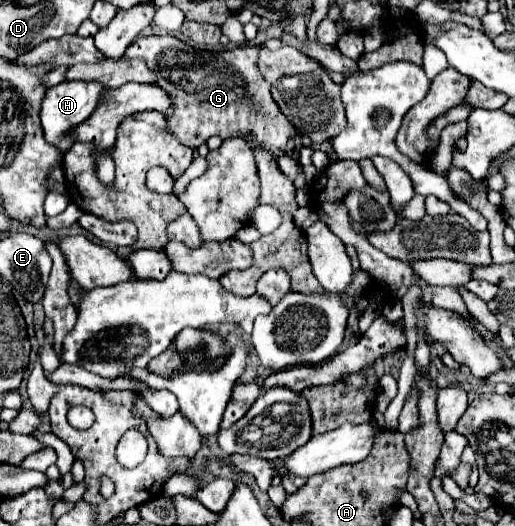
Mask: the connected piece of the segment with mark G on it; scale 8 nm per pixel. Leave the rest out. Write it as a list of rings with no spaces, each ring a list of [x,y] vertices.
[[[147,36],[137,38],[125,52],[125,58],[143,58],[147,66],[157,74],[157,86],[169,92],[175,102],[173,116],[167,118],[169,130],[189,148],[197,148],[211,136],[245,138],[247,132],[271,152],[281,172],[295,180],[299,174],[301,136],[295,126],[283,116],[275,104],[267,80],[257,66],[257,46],[245,46],[223,52],[195,50],[189,44],[173,36]]]

